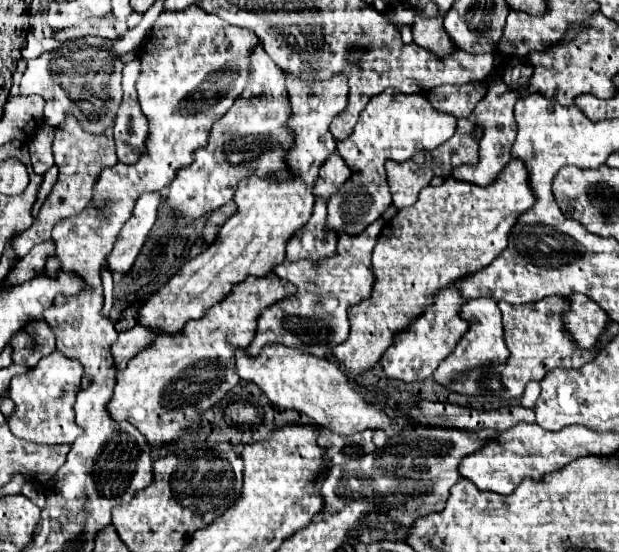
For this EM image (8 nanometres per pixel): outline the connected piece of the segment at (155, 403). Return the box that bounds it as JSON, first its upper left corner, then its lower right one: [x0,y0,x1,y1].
[107,273,293,445]

